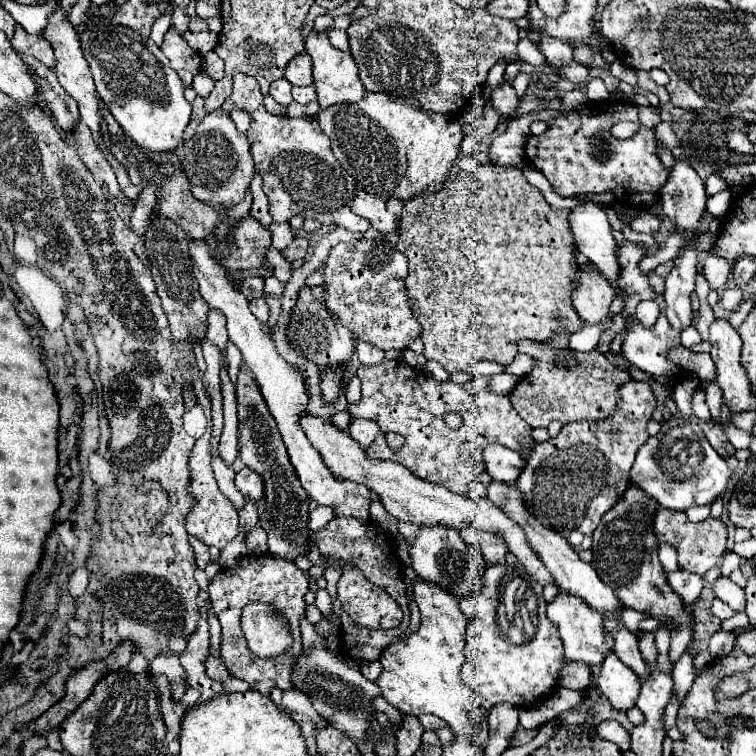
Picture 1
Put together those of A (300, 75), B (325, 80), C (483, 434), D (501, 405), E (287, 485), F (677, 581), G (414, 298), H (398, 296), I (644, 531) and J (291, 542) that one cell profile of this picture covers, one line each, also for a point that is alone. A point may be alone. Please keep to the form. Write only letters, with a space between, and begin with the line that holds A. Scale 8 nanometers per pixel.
A
B
C D
E J
F
G
H
I

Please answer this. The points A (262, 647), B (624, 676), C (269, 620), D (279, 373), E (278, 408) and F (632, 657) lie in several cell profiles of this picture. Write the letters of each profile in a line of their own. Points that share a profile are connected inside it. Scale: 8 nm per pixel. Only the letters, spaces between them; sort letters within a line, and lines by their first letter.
A C
B
D E
F

